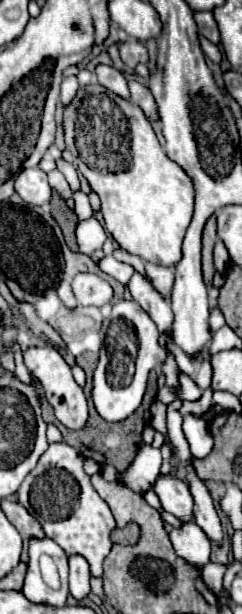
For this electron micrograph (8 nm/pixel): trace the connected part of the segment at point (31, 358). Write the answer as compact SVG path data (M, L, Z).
M39 345L29 347L25 351L25 365L27 369L41 381L45 387L45 395L49 405L53 407L55 417L67 427L67 429L83 429L87 423L87 399L83 395L83 389L75 383L71 367L65 363L61 353L53 345Z

